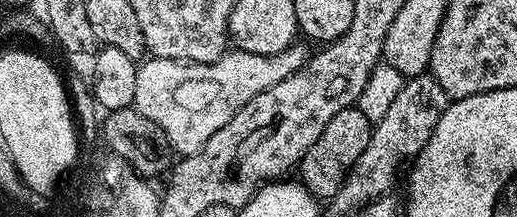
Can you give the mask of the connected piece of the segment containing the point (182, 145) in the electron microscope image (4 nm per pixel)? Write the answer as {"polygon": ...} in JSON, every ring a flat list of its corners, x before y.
{"polygon":[[301,44,289,46,269,58,236,48,214,62,176,62,149,56,137,67,132,107,159,127,178,155,194,154,243,104,255,100,259,92,267,92,279,80,287,80,306,60,307,53]]}

